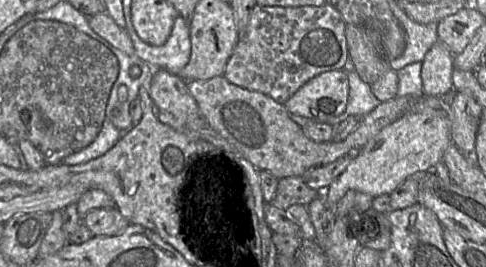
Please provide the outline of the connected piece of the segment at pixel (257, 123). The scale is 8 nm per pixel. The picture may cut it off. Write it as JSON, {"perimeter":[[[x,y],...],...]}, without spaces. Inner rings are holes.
{"perimeter":[[[223,75],[208,80],[189,81],[187,88],[197,103],[200,115],[209,127],[223,137],[244,159],[259,171],[265,170],[278,179],[302,176],[307,170],[331,163],[351,149],[361,149],[383,128],[400,116],[411,112],[413,103],[421,97],[401,96],[380,103],[363,116],[356,128],[340,142],[315,142],[289,118],[283,104],[271,97],[230,83]]]}

